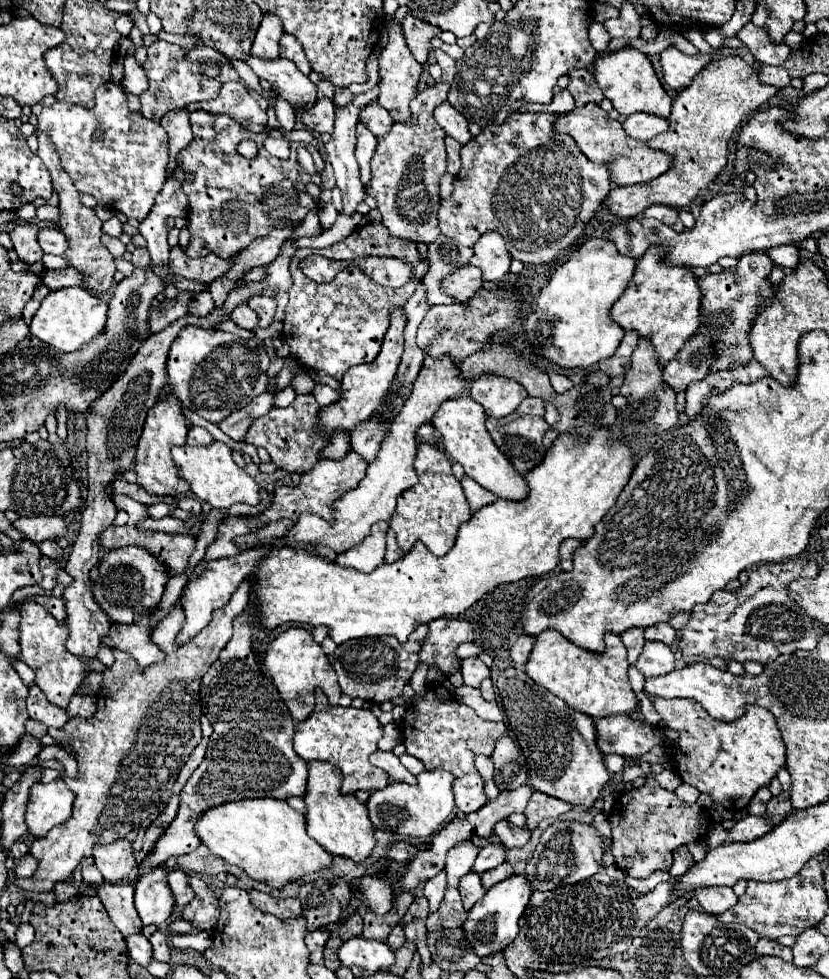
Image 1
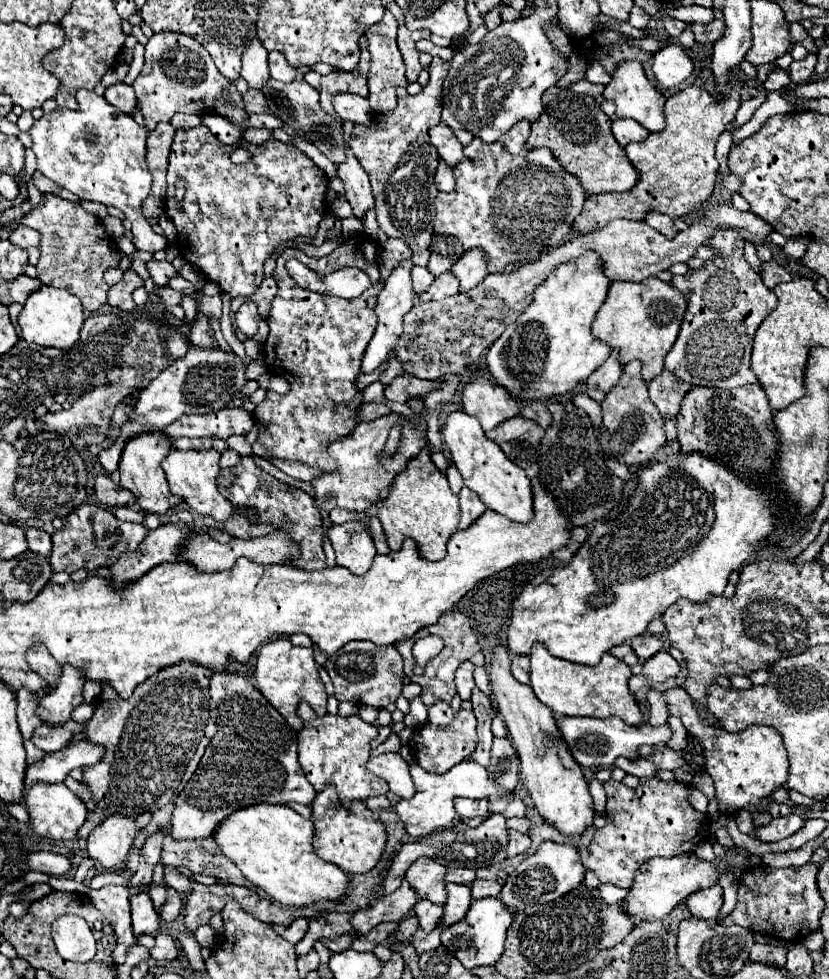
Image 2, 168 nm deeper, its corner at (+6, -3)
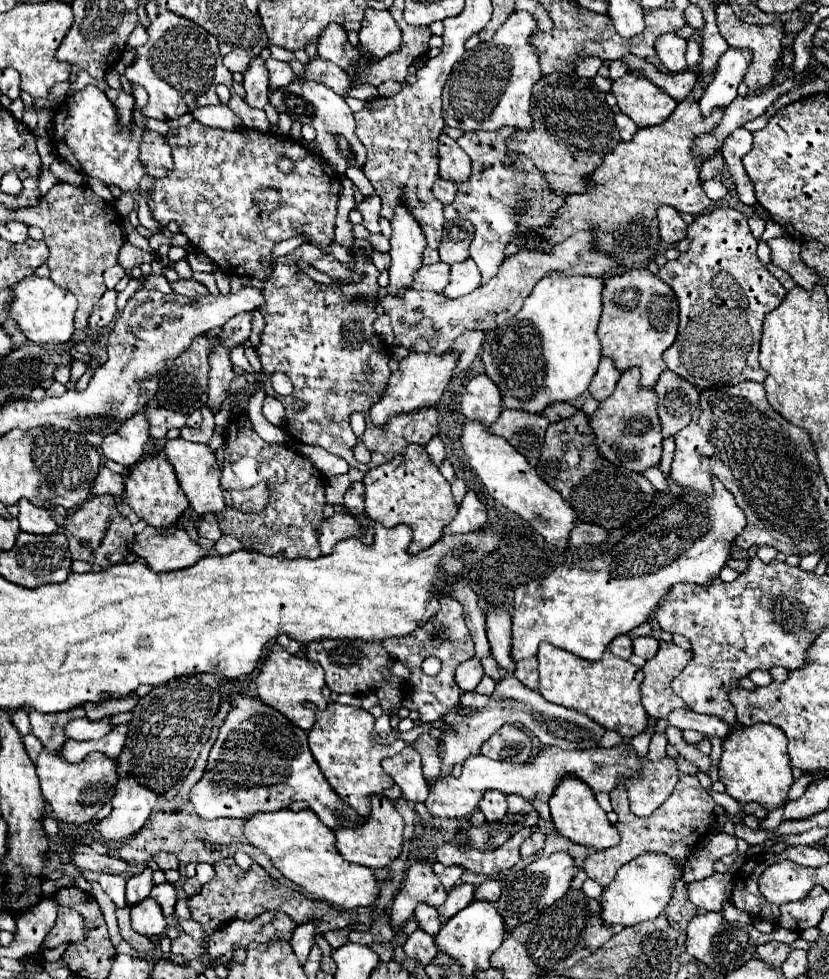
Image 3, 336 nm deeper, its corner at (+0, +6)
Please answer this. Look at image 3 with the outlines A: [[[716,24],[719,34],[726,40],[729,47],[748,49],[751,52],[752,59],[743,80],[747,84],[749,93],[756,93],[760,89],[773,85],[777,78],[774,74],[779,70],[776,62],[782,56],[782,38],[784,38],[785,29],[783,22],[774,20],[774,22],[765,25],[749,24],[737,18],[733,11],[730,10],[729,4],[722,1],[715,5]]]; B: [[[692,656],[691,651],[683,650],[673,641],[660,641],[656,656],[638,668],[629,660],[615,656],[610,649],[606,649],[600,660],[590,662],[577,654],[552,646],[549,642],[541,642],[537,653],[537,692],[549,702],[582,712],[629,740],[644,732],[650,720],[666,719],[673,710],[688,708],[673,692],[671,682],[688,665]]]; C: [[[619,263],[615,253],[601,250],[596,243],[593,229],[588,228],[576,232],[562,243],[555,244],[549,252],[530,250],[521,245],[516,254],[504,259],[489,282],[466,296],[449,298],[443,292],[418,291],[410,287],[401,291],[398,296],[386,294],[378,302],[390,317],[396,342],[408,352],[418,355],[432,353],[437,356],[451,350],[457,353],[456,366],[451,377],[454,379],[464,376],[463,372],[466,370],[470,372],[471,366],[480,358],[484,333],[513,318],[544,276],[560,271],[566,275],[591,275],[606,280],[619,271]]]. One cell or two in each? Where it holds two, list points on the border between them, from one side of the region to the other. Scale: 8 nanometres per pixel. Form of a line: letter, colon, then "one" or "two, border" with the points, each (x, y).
A: one
B: two, border (641, 668), (643, 678), (638, 686), (640, 700), (650, 719)
C: two, border (483, 333), (480, 330), (464, 331), (453, 342), (452, 349)

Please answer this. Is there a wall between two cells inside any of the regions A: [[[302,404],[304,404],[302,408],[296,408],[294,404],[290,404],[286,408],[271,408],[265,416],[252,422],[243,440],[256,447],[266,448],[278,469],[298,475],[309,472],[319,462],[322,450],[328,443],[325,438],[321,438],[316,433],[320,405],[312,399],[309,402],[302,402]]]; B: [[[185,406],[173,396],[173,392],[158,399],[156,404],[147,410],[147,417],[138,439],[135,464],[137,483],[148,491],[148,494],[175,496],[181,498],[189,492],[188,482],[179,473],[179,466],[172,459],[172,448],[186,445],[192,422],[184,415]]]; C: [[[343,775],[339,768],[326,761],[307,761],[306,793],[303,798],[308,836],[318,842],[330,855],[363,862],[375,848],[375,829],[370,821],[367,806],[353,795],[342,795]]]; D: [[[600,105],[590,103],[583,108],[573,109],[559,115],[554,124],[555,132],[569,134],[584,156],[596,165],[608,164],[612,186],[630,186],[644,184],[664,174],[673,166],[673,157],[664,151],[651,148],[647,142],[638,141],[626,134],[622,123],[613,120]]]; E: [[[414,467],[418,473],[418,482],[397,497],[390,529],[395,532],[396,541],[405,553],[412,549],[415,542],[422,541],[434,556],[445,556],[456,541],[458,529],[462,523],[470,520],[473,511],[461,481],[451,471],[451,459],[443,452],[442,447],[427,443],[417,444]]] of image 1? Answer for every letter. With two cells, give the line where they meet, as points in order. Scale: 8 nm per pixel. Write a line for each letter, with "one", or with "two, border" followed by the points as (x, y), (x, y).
A: one
B: one
C: one
D: one
E: one

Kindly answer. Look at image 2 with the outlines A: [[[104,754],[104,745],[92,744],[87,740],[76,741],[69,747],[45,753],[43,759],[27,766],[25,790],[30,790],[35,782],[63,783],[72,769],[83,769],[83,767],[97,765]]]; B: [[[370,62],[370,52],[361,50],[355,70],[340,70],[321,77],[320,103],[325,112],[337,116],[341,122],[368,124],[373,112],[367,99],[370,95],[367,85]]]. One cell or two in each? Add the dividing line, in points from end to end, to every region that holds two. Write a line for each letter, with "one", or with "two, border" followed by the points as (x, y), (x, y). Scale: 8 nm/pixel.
A: one
B: two, border (366, 98), (351, 92), (338, 92), (331, 99), (331, 105), (336, 115)

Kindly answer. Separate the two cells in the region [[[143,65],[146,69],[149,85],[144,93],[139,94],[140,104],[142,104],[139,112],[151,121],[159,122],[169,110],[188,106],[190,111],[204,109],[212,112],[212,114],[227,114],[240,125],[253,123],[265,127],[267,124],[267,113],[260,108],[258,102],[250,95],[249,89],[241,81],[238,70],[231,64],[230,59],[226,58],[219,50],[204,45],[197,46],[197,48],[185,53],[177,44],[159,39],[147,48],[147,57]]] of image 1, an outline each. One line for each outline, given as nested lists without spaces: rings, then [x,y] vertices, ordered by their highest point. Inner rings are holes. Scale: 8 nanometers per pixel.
[[[159,39],[147,48],[147,57],[143,65],[149,85],[144,93],[139,94],[142,104],[139,112],[154,122],[159,122],[169,110],[216,98],[227,82],[242,82],[230,59],[207,45],[197,46],[185,53],[177,44]]]
[[[227,82],[216,98],[192,103],[188,107],[190,111],[204,109],[212,114],[227,114],[240,125],[253,123],[265,127],[267,124],[267,113],[260,108],[243,82]]]

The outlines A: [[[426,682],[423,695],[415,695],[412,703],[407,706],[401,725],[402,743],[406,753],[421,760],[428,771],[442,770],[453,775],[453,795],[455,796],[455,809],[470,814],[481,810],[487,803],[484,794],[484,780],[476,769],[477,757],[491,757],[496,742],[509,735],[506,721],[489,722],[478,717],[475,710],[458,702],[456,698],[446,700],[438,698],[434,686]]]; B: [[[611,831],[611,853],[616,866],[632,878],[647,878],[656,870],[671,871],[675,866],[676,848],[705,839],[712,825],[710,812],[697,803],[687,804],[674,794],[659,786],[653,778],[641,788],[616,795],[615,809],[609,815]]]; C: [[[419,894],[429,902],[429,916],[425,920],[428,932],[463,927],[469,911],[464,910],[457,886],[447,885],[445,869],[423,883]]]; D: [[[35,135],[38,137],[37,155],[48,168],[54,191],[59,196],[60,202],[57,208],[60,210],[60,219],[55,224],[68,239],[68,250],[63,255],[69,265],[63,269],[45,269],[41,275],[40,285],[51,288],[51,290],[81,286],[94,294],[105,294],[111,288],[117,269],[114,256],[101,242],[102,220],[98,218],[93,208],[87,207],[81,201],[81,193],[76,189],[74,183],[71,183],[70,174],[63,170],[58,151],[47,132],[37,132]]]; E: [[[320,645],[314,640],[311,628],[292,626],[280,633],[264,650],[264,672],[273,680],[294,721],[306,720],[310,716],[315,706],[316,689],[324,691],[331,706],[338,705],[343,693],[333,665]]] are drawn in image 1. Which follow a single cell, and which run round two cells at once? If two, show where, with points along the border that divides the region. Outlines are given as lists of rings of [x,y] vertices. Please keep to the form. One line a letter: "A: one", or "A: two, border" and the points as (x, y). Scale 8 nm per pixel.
A: one
B: one
C: two, border (447, 885), (439, 905), (430, 913)
D: two, border (69, 267), (73, 266), (83, 276), (83, 286)
E: one

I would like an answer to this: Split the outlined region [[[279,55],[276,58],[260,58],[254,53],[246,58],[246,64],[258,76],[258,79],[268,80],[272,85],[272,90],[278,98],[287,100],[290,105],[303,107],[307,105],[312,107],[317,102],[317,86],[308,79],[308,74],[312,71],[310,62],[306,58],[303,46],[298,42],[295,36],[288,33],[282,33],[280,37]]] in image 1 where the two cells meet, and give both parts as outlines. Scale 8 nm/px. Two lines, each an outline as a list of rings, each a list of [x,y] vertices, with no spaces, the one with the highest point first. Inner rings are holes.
[[[282,33],[279,45],[280,57],[284,57],[294,62],[294,65],[298,67],[298,70],[300,70],[302,74],[310,74],[310,71],[312,71],[312,67],[310,67],[308,58],[306,58],[306,54],[304,53],[302,44],[298,42],[295,36],[288,33]]]
[[[254,53],[246,58],[246,64],[258,76],[268,80],[278,98],[287,100],[290,105],[312,107],[317,102],[317,86],[308,76],[302,74],[294,62],[279,55],[276,58],[260,58]]]

